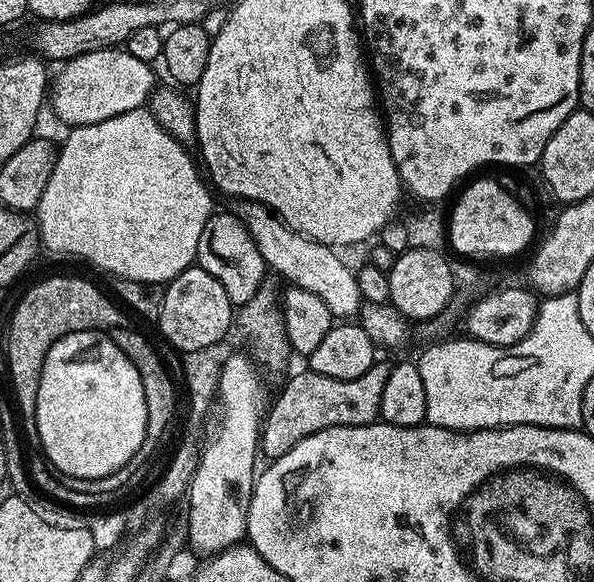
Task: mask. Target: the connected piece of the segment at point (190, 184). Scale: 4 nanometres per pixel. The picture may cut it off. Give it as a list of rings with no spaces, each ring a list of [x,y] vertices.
[[[150,108],[134,109],[125,111],[116,117],[105,119],[101,123],[92,125],[76,125],[70,130],[67,142],[59,149],[59,158],[53,167],[53,175],[49,175],[49,187],[39,200],[37,210],[37,224],[39,226],[39,236],[44,250],[52,249],[55,253],[68,253],[71,257],[84,257],[87,261],[92,261],[99,269],[104,269],[107,273],[115,273],[116,278],[125,280],[141,281],[145,284],[157,284],[162,286],[168,281],[172,281],[181,271],[192,268],[197,251],[197,239],[201,239],[201,231],[205,231],[205,223],[211,218],[213,206],[211,206],[211,193],[207,190],[208,182],[199,178],[199,173],[195,170],[195,165],[191,162],[191,157],[186,153],[184,142],[170,137],[157,123],[157,119],[151,114]]]

